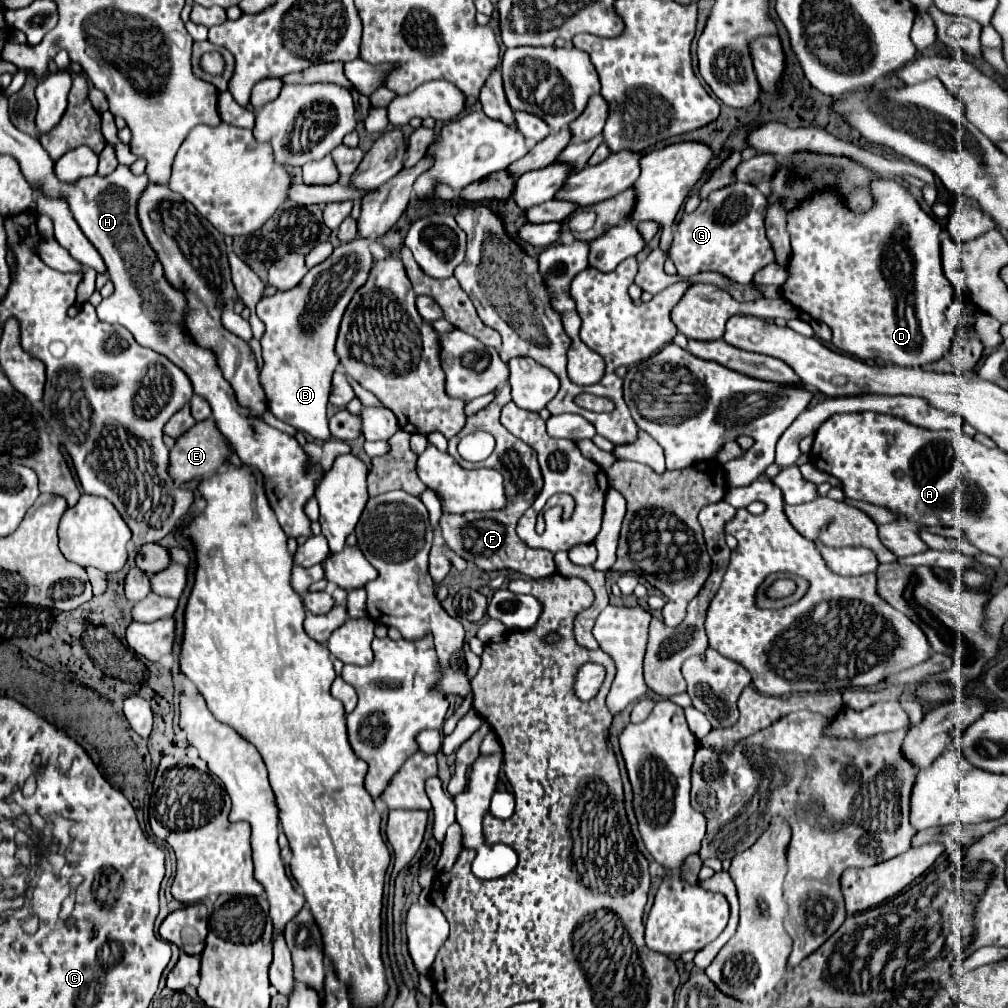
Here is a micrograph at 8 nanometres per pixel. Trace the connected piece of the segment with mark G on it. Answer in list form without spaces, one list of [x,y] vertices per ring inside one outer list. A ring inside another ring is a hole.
[[[734,182],[724,190],[716,190],[708,200],[702,200],[696,212],[684,214],[674,228],[670,258],[676,264],[679,281],[716,284],[738,302],[752,302],[756,294],[748,282],[766,264],[774,262],[770,242],[764,232],[764,212],[768,198],[752,184]],[[730,240],[730,244],[726,244]],[[732,280],[740,282],[732,282]]]

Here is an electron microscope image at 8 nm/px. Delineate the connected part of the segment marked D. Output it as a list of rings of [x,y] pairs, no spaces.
[[[892,178],[870,182],[870,194],[876,204],[866,212],[854,212],[844,204],[840,190],[820,188],[788,214],[786,230],[792,242],[792,258],[788,262],[788,280],[780,290],[798,310],[832,328],[832,342],[838,350],[860,360],[884,360],[916,368],[942,358],[954,334],[944,314],[954,290],[948,286],[940,264],[940,226]]]

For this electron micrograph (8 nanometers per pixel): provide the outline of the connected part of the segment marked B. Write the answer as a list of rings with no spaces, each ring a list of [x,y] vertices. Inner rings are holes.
[[[372,238],[342,242],[322,264],[310,268],[298,286],[262,298],[256,304],[256,316],[266,326],[260,338],[264,356],[260,384],[268,408],[276,418],[312,434],[316,440],[326,440],[330,436],[326,404],[332,388],[332,374],[338,366],[338,356],[334,352],[336,334],[348,302],[368,280],[374,262],[370,252],[372,242]],[[320,428],[326,430],[324,436],[320,434]]]

